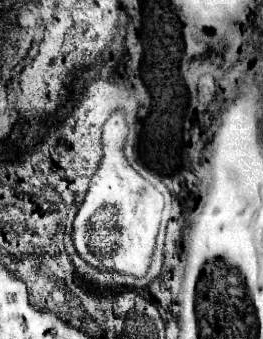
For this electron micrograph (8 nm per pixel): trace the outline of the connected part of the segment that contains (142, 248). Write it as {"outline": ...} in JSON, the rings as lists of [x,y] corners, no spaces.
{"outline":[[[115,110],[103,124],[103,158],[91,178],[83,206],[73,222],[73,244],[77,252],[97,252],[101,270],[119,270],[143,276],[149,270],[155,236],[163,212],[163,194],[131,168],[123,154],[127,120],[123,110]]]}

